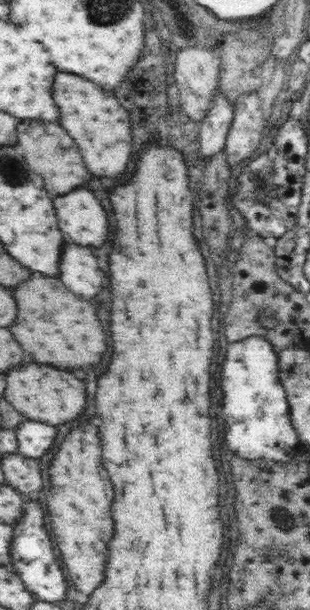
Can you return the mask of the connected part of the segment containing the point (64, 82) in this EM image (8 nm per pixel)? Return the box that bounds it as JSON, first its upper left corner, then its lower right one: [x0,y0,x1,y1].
[53,73,133,179]

